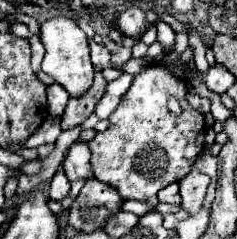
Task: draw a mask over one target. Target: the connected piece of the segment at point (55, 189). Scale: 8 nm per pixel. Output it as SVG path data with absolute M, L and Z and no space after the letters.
M60 170L60 172L56 172L56 176L50 182L50 198L56 202L62 202L68 196L68 192L70 192L70 180Z

